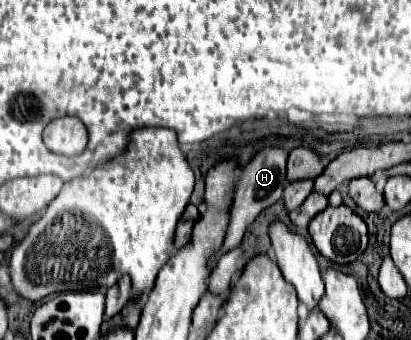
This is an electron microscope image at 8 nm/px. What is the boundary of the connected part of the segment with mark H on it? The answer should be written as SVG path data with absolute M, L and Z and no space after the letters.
M263 147L243 167L241 179L237 183L237 191L235 191L235 197L233 197L233 205L231 205L231 221L229 221L229 229L227 229L227 235L225 235L225 243L223 243L223 249L217 253L217 257L221 257L229 249L235 249L241 243L245 229L255 221L255 217L265 207L269 207L271 203L277 203L283 197L283 189L285 189L285 181L287 181L285 179L287 155L289 155L287 149L281 149L281 147Z

